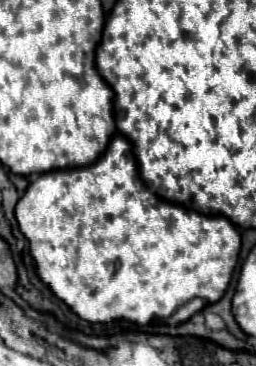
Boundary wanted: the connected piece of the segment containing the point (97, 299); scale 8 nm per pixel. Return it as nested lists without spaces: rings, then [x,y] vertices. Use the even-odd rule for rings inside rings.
[[[116,135],[108,149],[104,151],[102,159],[98,159],[92,165],[86,167],[76,167],[76,169],[64,169],[64,171],[50,171],[50,173],[42,173],[38,175],[26,189],[26,193],[22,195],[22,199],[16,203],[16,221],[18,227],[22,231],[22,235],[28,239],[30,243],[30,255],[34,259],[34,267],[36,267],[36,275],[40,277],[40,281],[60,299],[64,301],[72,313],[76,313],[80,319],[88,321],[88,323],[112,323],[112,321],[130,321],[136,323],[140,327],[148,325],[152,319],[160,319],[170,327],[176,327],[184,321],[188,321],[192,315],[196,315],[198,311],[202,311],[204,307],[216,303],[232,277],[234,265],[238,261],[238,253],[240,253],[240,233],[236,231],[236,227],[224,219],[224,217],[206,217],[200,215],[198,211],[192,209],[184,209],[180,205],[170,205],[168,201],[162,201],[160,197],[156,197],[140,179],[138,175],[138,167],[136,167],[136,157],[132,151],[132,145],[128,143],[128,139],[124,139],[122,135]]]

